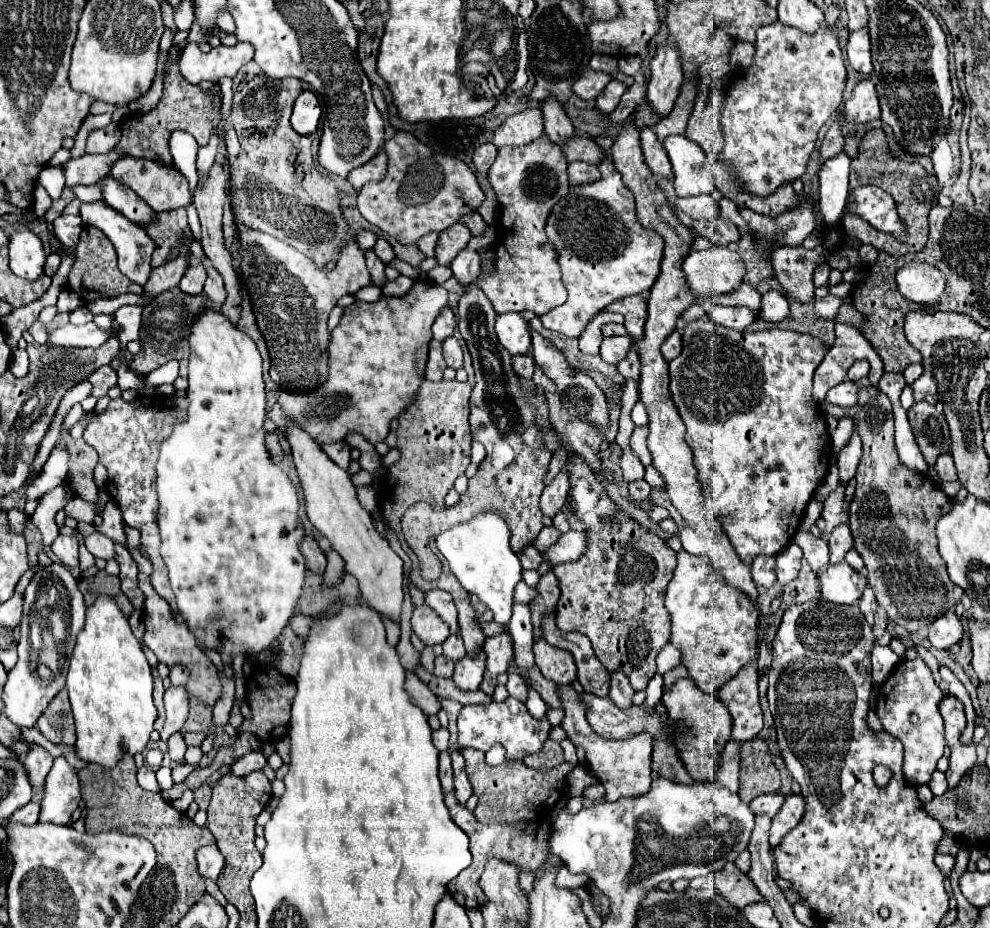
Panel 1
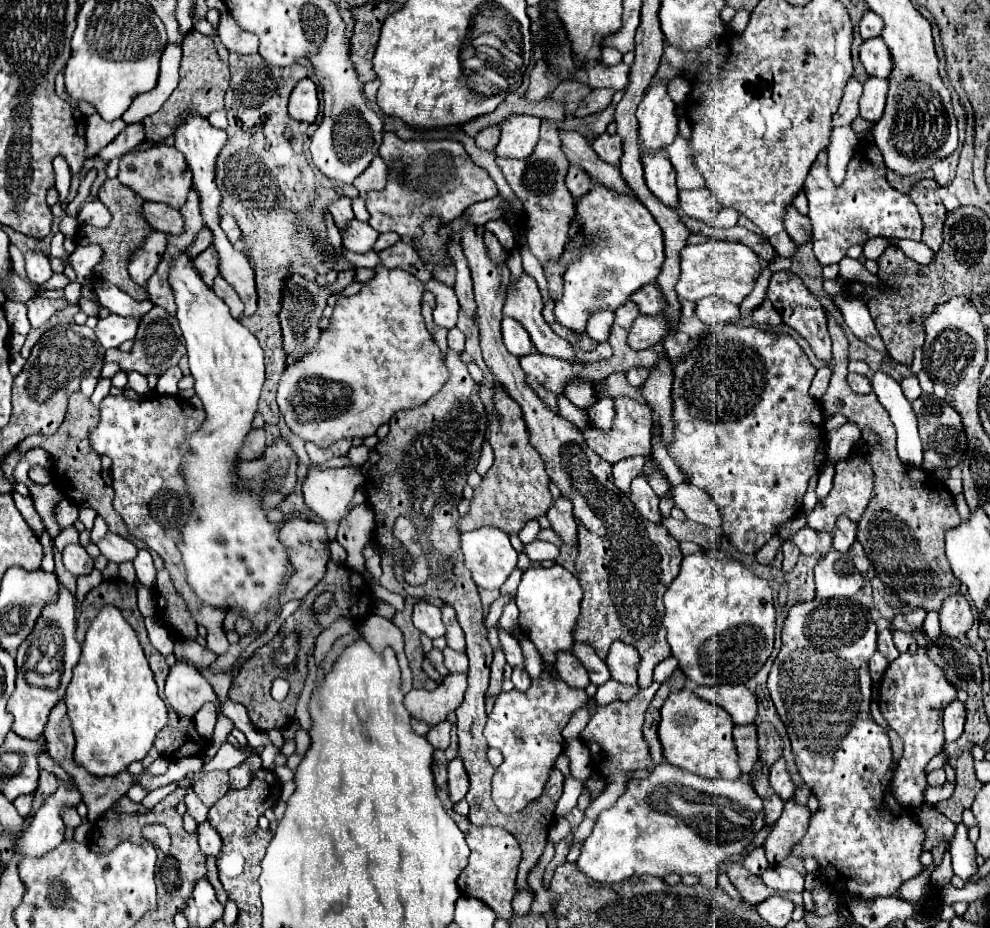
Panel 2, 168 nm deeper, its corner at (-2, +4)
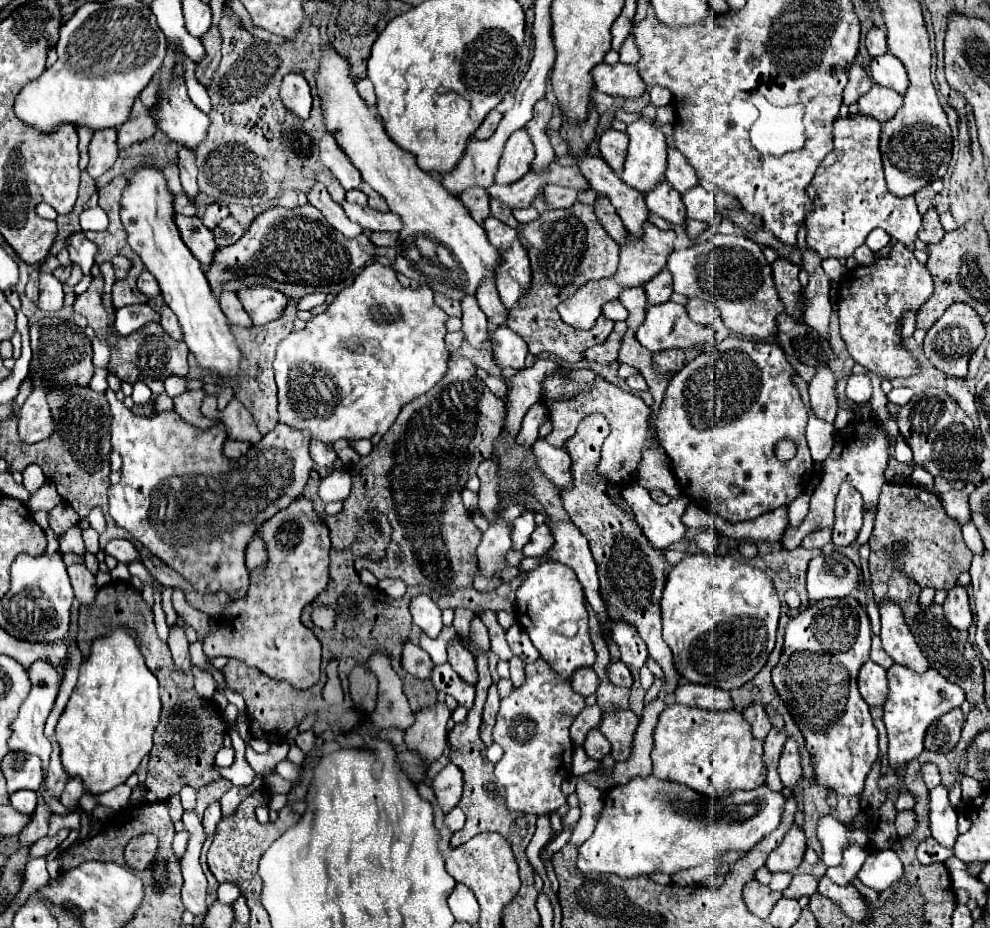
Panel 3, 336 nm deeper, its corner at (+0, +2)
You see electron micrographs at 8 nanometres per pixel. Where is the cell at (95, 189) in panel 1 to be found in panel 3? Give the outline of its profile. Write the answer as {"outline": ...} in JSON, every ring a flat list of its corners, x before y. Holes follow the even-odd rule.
{"outline":[[99,206,85,209,79,221,82,231,104,231,109,224,107,214]]}

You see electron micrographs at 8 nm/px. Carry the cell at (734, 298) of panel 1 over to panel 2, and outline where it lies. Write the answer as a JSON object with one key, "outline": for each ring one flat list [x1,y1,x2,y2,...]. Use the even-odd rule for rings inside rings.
{"outline":[[764,300,754,312,752,312,752,322,756,324,770,324,770,326,778,326,782,322,782,318,778,316,778,312,774,310,772,302]]}

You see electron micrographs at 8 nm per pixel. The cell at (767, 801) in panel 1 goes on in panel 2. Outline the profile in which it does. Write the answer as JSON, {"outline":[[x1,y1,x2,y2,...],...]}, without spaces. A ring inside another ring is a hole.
{"outline":[[778,760,774,766,772,766,772,772,770,772,770,786,774,788,774,792,786,802,794,796,794,784,788,776,788,770,786,770,786,764,784,760]]}

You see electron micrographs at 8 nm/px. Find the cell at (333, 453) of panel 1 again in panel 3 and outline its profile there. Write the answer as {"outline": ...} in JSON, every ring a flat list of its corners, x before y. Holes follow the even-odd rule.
{"outline":[[312,440,312,444,310,444,310,456,320,466,330,466,336,460,334,448,330,444,324,444,324,442,318,442,318,440]]}

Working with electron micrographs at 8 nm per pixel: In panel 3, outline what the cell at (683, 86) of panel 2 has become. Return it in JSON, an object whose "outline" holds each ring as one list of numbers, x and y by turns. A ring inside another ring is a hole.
{"outline":[[650,88,650,102,660,108,672,102,672,94,666,88]]}

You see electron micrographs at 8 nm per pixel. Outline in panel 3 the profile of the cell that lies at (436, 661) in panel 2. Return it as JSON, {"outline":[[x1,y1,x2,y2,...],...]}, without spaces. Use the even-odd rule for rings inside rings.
{"outline":[[404,642,404,646,402,646,402,668,408,674,424,680,430,676,432,666,434,664,432,664,430,656,420,646,414,646,412,642]]}

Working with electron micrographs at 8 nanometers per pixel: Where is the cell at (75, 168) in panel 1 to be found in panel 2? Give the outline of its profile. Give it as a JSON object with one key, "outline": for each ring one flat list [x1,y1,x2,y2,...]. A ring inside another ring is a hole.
{"outline":[[128,124,124,132,120,132,106,148,100,150,98,158,108,164,108,162,112,162,114,158,120,158,120,156,124,156,126,152,134,150,134,148,136,148,138,144,142,144,142,142,144,142,142,126,140,126,140,124]]}

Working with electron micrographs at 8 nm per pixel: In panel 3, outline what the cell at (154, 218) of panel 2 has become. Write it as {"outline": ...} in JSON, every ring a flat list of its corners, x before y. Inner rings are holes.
{"outline":[[176,216,178,230,182,234,184,244,190,248,190,252,198,258,198,262,204,266,204,270,210,268,210,262,214,258,216,242,212,230,208,230,200,218,188,218,188,216]]}

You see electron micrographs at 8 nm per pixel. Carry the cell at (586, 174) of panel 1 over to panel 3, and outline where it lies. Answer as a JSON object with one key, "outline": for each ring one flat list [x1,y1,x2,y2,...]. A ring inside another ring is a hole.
{"outline":[[546,186,544,190,544,202,548,208,568,208,576,202,576,190,562,188,562,186]]}

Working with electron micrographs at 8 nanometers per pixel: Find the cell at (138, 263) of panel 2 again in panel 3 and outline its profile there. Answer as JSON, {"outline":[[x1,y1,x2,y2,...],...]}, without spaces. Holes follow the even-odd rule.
{"outline":[[144,270,144,272,140,274,140,278,138,278,138,290,140,290,144,296,148,296,148,298,160,296,160,286,158,286,156,278,148,274,148,270]]}

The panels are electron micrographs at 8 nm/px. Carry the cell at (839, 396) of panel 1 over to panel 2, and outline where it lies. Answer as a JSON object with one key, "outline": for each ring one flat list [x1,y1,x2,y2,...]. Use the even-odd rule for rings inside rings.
{"outline":[[848,374,848,386,850,386,856,394,870,394,870,392,872,392,870,380,868,380,866,376,860,376,860,374]]}

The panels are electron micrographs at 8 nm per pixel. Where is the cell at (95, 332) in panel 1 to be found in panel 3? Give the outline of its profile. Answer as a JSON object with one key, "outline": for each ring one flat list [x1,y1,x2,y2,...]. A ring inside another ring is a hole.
{"outline":[[130,304,116,310,116,330,122,336,132,334,138,330,138,326,144,326,148,322,160,322,160,314,148,304]]}

